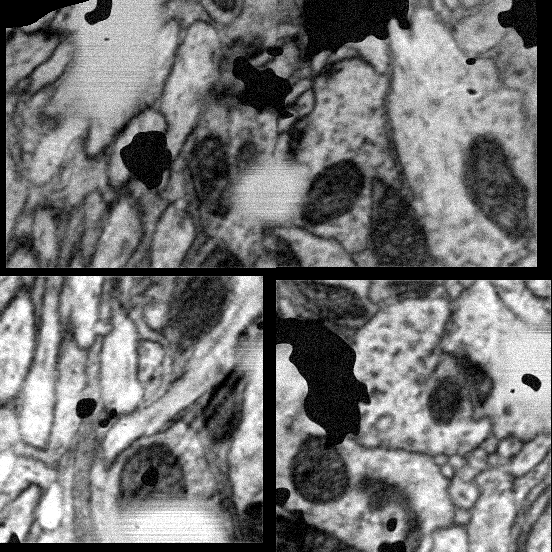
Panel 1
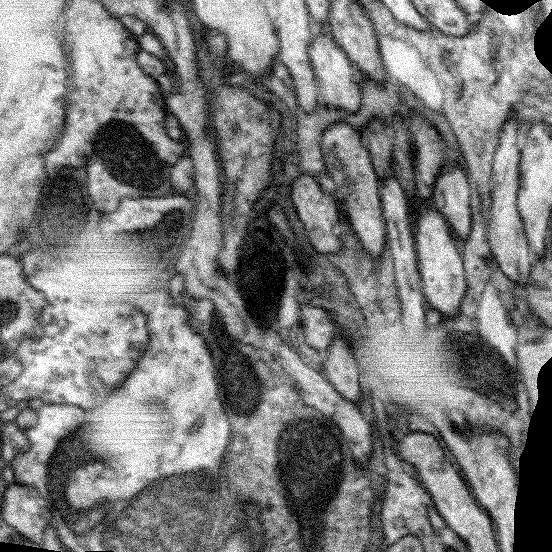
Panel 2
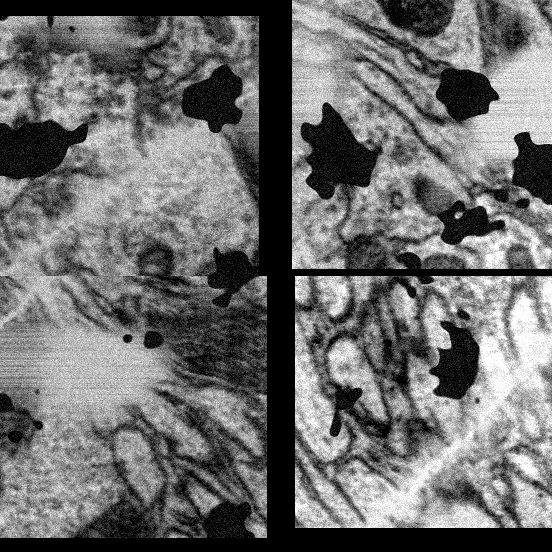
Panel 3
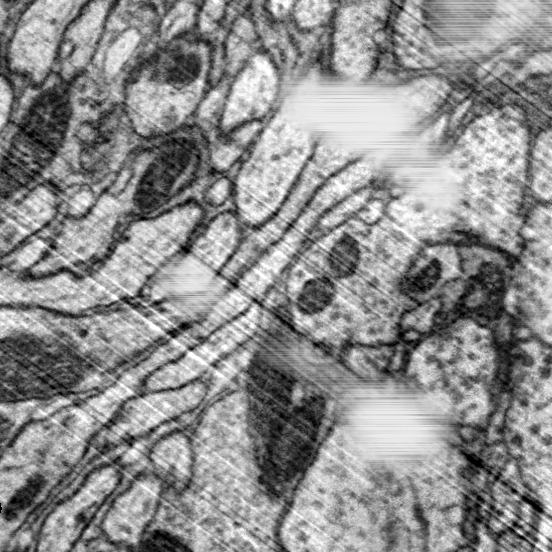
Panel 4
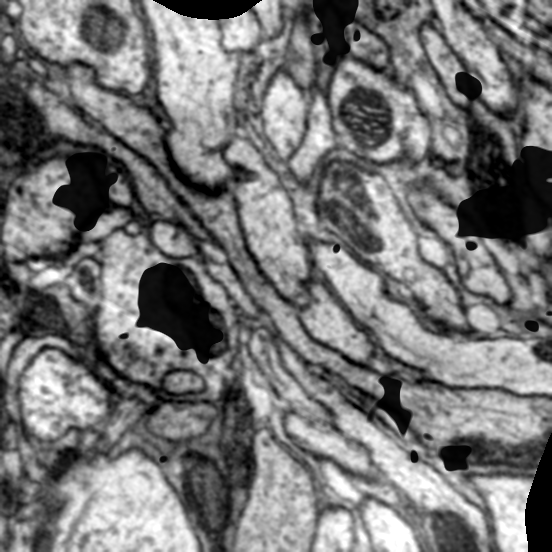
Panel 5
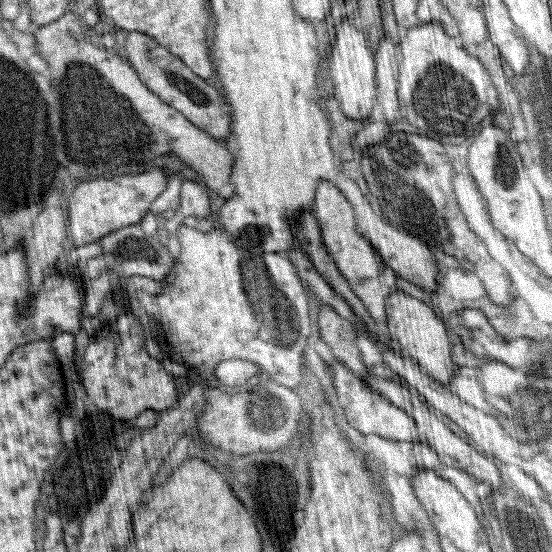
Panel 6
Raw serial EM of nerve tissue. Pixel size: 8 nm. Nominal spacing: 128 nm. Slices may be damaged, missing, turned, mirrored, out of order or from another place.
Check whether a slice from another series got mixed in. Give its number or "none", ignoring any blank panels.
none

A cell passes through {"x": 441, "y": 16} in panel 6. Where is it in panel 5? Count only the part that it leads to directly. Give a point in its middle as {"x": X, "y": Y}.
{"x": 371, "y": 48}

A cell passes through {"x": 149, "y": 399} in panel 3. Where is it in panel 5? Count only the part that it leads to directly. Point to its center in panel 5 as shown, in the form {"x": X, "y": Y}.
{"x": 312, "y": 437}

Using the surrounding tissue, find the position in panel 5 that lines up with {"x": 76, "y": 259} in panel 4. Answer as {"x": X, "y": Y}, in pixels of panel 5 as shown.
{"x": 448, "y": 329}

